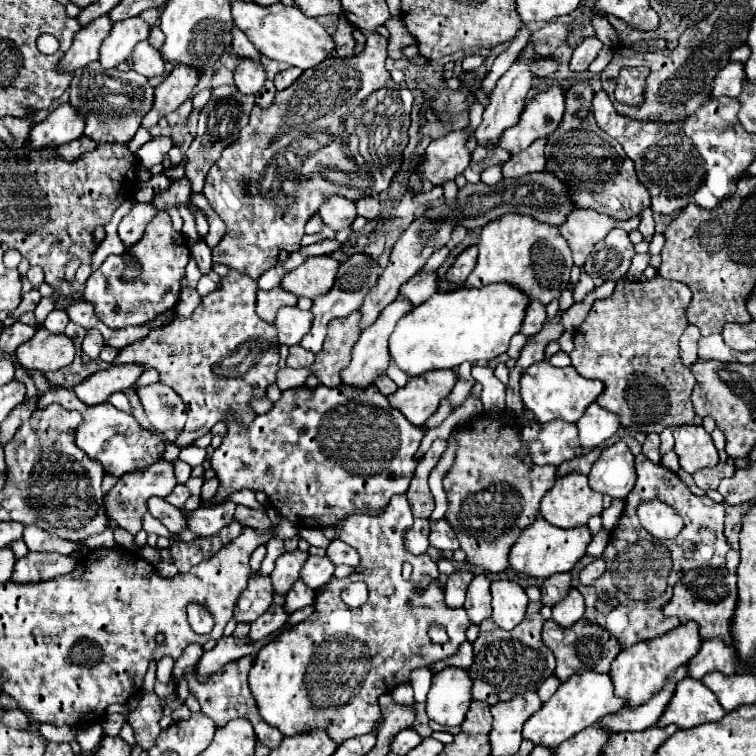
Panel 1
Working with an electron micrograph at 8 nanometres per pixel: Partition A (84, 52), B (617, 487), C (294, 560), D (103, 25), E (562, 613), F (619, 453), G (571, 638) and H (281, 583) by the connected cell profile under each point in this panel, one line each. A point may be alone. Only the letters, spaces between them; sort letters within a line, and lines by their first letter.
A D
B F
C H
E
G

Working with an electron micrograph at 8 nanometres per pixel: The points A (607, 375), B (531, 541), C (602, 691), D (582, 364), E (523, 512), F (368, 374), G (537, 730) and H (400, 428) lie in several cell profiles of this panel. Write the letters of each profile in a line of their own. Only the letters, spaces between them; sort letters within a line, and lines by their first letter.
A D
B
C G
E
F
H

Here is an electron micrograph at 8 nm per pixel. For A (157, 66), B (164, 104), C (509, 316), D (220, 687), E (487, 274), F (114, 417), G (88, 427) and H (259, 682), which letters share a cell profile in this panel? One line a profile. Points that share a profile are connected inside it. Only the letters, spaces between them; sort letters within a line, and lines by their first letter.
A
B
C
D
E
F G
H

